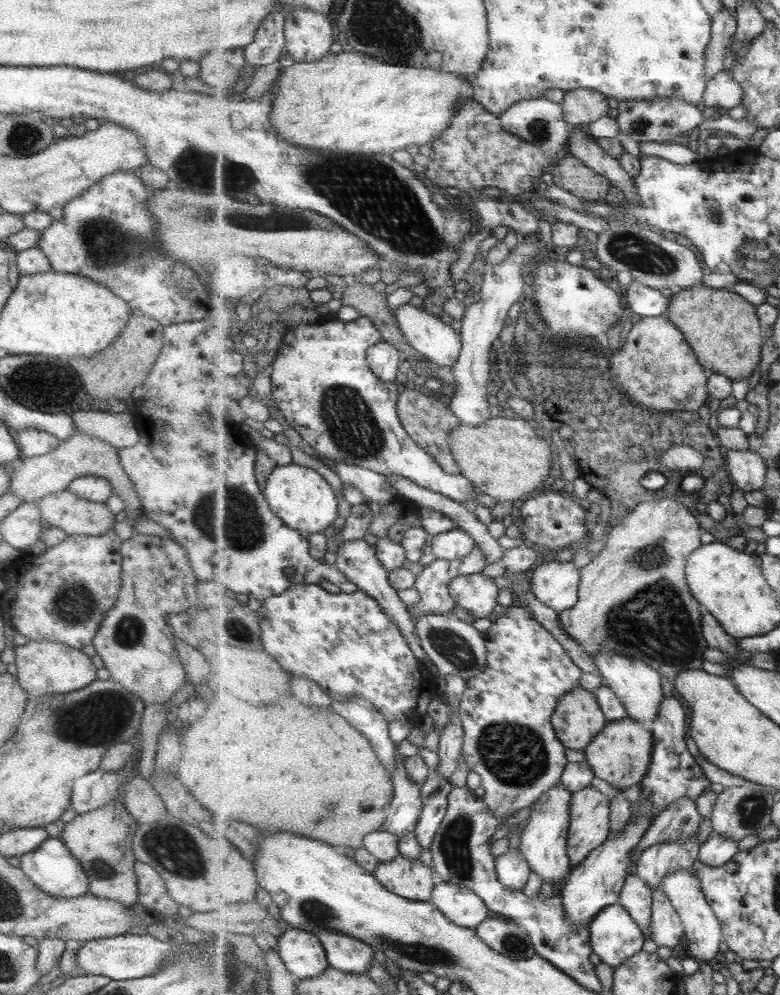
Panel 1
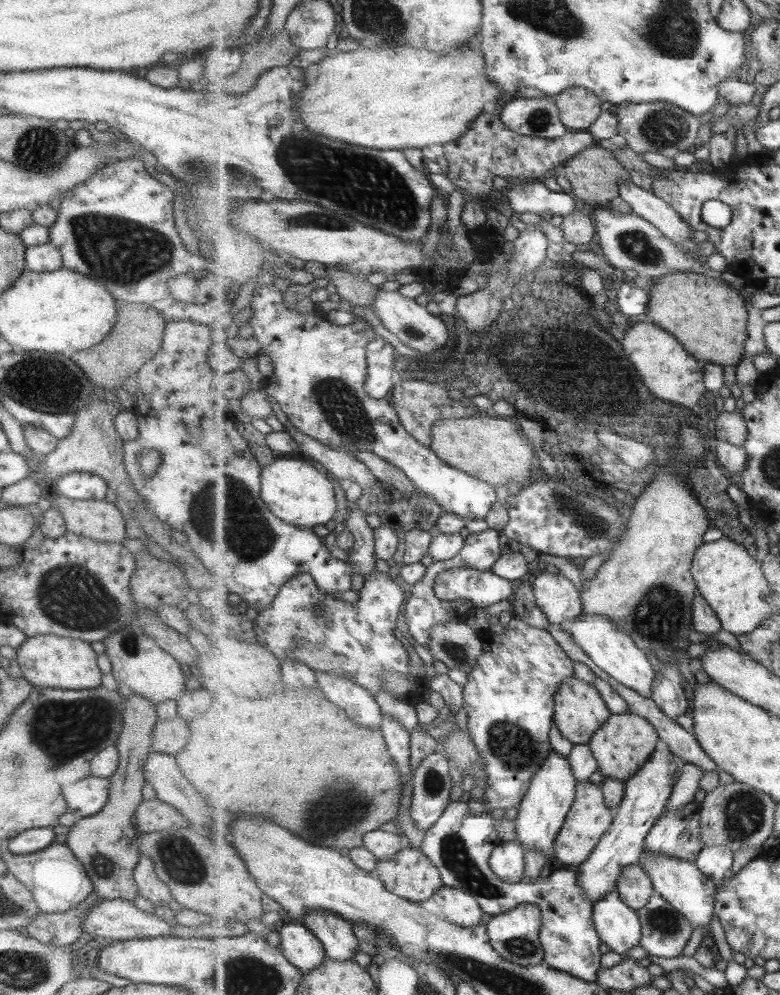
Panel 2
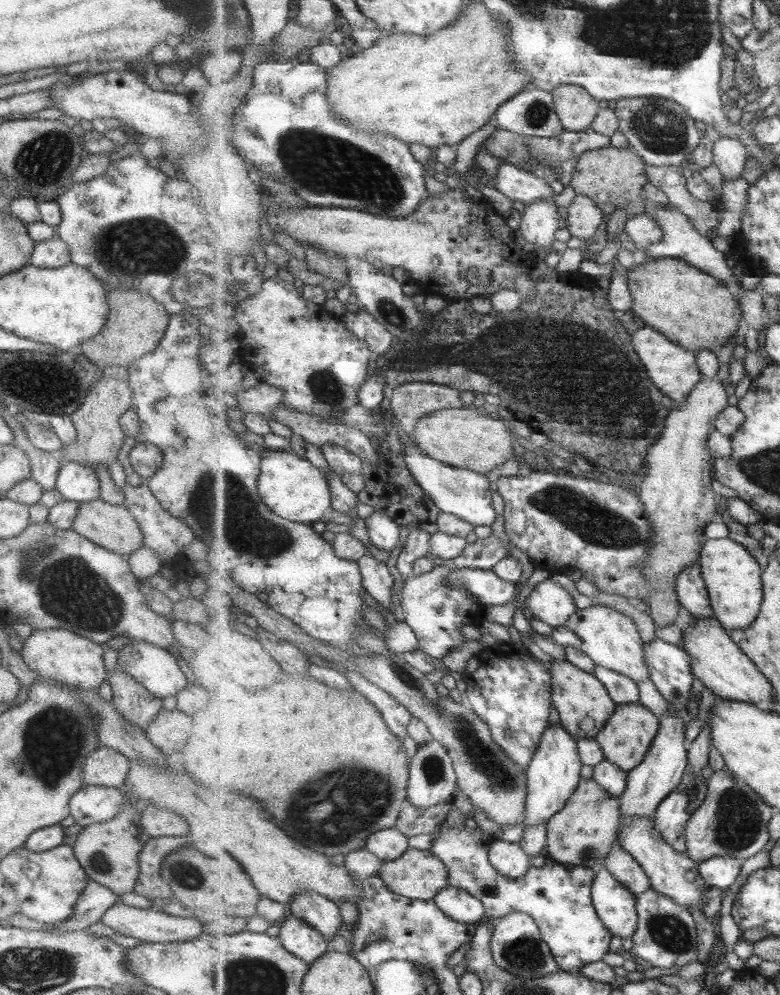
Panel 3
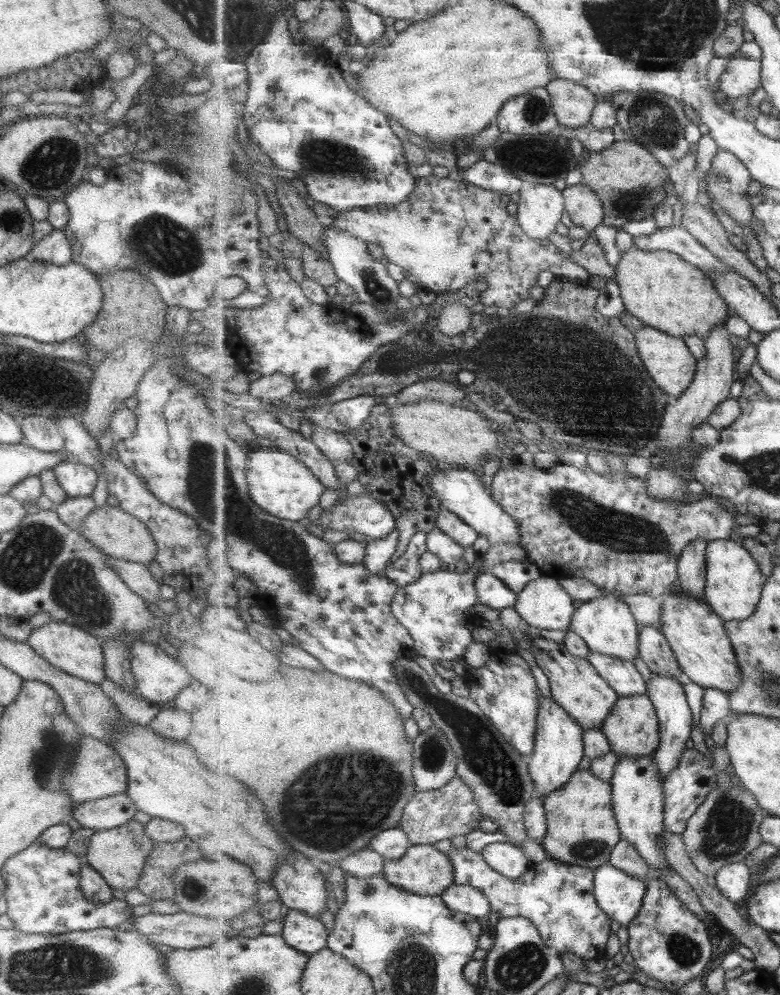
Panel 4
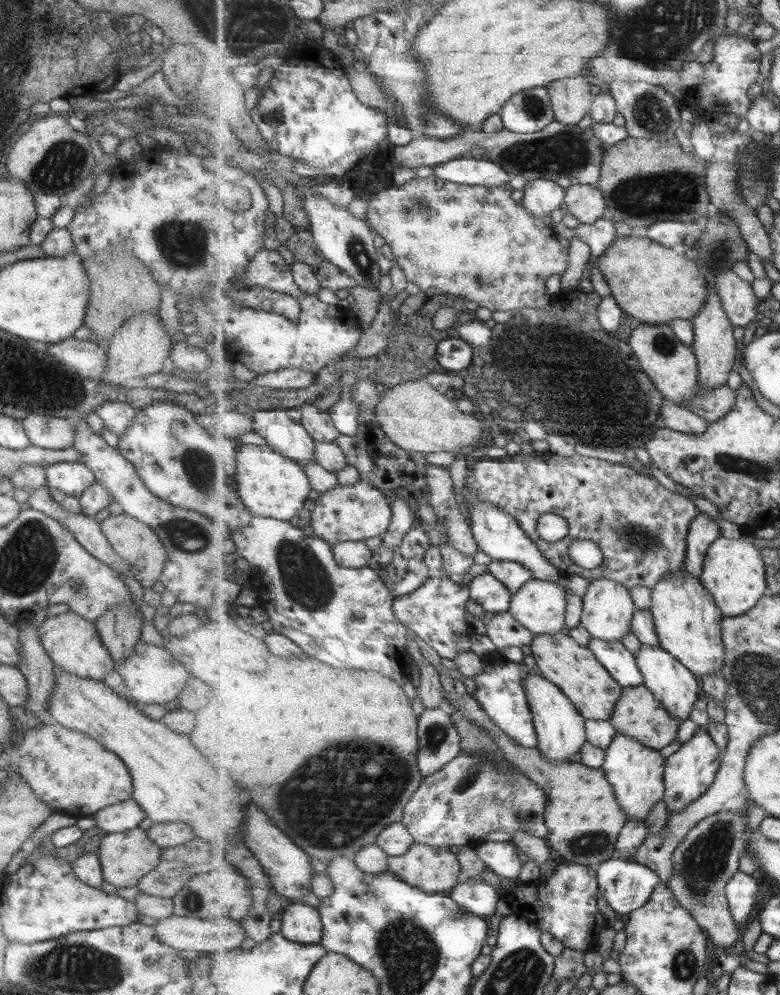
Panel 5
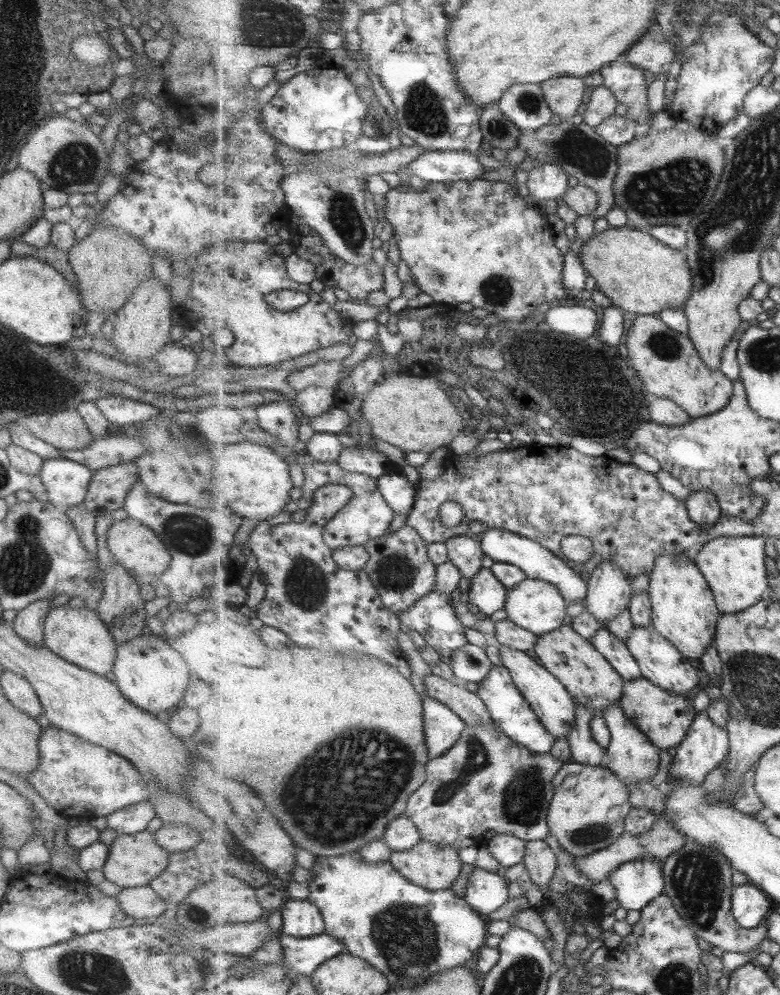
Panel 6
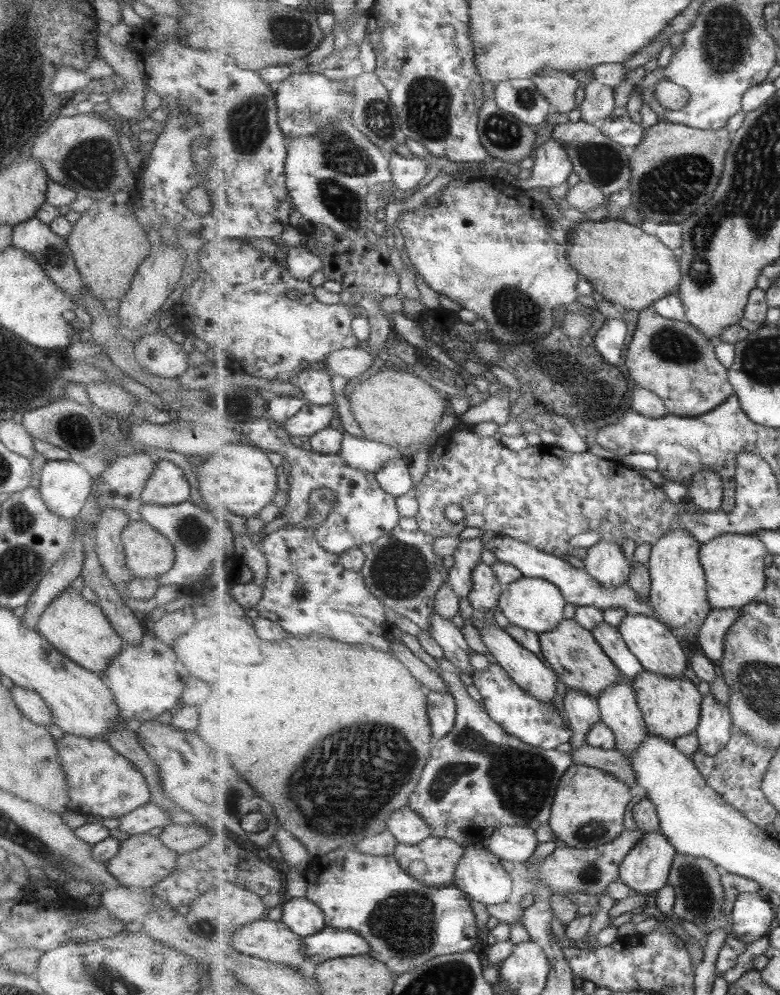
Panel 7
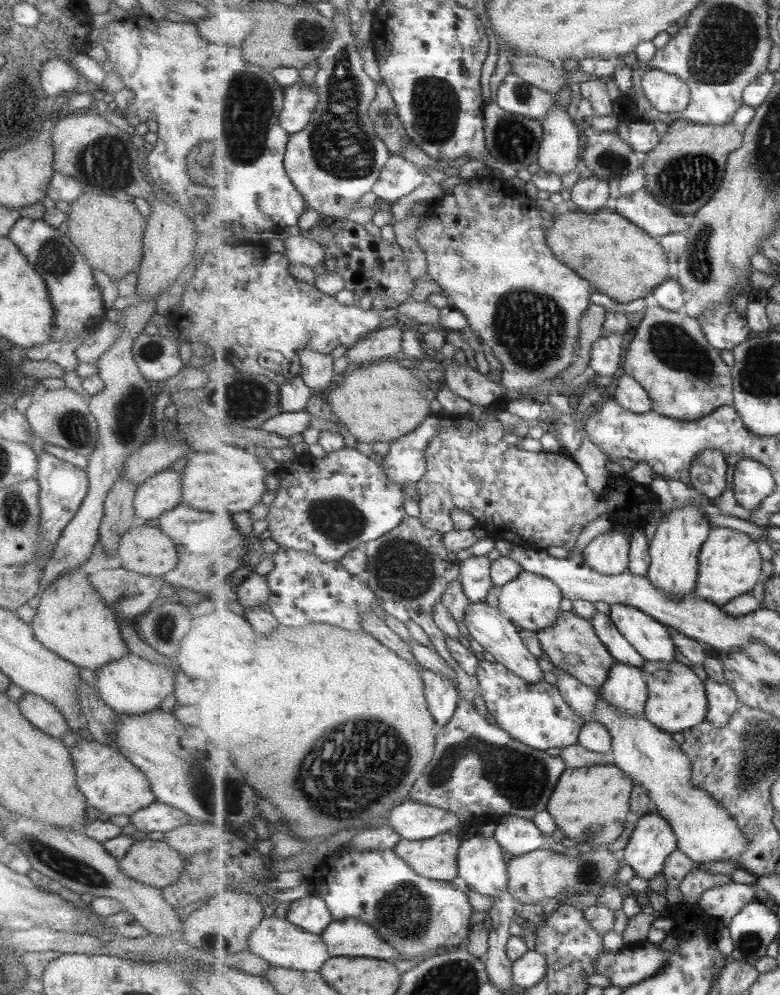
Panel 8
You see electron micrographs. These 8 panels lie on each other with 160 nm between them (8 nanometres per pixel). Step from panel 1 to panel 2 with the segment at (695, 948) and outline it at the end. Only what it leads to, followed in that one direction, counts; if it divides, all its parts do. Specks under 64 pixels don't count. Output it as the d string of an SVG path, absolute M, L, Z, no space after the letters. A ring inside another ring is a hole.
M643 850L639 865L649 874L654 889L667 899L681 914L685 914L694 924L694 928L704 929L707 933L705 941L711 940L711 922L716 915L715 899L718 893L717 883L709 879L695 864L685 859L675 859L667 855L649 855Z

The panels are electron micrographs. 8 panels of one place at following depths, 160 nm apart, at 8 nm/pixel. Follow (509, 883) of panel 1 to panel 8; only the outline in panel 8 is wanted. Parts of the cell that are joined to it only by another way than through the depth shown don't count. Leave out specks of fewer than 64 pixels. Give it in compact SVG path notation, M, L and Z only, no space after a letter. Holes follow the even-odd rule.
M513 814L497 823L494 838L514 857L536 852L547 842L547 836L541 834L535 822Z

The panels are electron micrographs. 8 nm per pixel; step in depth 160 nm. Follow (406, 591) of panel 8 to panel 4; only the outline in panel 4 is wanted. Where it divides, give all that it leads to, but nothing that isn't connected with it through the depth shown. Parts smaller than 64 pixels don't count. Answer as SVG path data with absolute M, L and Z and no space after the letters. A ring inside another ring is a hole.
M417 532L411 539L405 554L389 564L386 576L400 587L415 584L424 573L420 563L422 554L428 551L428 532Z

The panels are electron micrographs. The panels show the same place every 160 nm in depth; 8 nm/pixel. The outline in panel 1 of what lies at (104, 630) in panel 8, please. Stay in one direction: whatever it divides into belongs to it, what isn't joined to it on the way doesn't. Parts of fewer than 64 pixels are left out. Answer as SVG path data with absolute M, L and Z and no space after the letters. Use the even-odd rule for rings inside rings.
M46 640L27 641L21 646L14 646L13 652L13 664L16 666L15 678L21 685L21 688L27 693L29 699L39 698L45 695L70 693L87 686L96 679L96 669L89 660L89 657L80 651L80 649L71 648L59 642L47 642Z

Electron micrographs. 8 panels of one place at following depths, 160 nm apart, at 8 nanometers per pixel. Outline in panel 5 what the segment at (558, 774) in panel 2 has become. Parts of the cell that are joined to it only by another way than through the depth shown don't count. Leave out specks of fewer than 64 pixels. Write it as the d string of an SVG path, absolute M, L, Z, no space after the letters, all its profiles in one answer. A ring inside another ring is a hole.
M536 669L524 678L527 698L534 714L534 725L538 733L538 749L548 762L561 764L570 762L588 741L586 718L578 711L571 699L550 679L545 678Z

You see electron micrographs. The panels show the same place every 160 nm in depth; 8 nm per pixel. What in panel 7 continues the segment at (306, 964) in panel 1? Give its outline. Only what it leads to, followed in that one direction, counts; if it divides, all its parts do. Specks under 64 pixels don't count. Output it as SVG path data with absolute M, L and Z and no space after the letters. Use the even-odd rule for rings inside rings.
M307 897L292 898L283 904L283 910L282 921L299 936L313 936L327 928L324 910Z

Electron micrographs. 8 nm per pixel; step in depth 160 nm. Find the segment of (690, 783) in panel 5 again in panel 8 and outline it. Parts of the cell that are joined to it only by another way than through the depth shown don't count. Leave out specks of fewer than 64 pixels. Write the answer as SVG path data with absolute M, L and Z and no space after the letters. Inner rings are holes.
M707 677L705 685L710 703L706 720L723 728L741 706L738 694L726 682L717 682L711 677Z

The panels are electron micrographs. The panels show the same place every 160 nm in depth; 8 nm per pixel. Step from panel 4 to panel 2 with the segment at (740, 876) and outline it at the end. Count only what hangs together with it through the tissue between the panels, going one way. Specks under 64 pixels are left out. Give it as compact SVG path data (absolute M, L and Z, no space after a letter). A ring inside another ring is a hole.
M709 846L702 850L697 858L697 867L709 879L720 883L725 880L733 868L733 849L727 846Z

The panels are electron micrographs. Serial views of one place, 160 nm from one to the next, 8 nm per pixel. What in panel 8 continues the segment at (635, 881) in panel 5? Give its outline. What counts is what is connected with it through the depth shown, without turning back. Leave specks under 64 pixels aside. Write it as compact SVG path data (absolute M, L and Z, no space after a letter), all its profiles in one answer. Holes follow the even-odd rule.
M657 808L634 822L632 836L620 854L636 877L653 880L664 873L667 858L678 849L678 836Z

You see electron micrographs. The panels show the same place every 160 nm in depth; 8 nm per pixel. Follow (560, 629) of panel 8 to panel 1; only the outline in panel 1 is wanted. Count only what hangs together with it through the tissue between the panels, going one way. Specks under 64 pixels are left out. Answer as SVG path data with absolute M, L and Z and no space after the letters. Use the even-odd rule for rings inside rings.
M582 686L563 696L552 722L559 740L567 748L582 751L609 723L595 693Z

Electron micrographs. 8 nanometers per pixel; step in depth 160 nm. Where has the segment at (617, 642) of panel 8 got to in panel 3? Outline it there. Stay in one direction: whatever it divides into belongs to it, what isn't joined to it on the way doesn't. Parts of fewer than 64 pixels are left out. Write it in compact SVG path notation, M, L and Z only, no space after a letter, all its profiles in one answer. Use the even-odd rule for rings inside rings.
M596 665L594 675L606 686L615 704L629 704L639 702L639 688L637 682L628 676L623 676L605 666Z

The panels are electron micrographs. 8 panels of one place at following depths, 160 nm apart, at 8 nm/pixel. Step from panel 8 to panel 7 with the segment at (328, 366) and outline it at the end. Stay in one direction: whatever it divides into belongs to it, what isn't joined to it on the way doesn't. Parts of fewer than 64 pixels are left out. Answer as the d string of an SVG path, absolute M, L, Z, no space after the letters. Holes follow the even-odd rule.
M305 369L298 374L294 383L303 392L306 403L327 406L335 402L331 374L325 369Z

